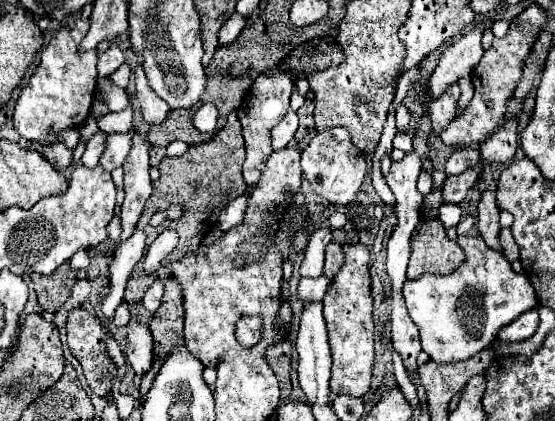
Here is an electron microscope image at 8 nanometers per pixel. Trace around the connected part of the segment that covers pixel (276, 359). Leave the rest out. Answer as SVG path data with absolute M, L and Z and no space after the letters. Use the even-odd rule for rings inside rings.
M283 339L275 347L267 349L267 361L269 361L273 373L279 379L281 395L289 395L291 393L291 379L289 379L291 357L293 357L293 345L291 345L289 339Z

